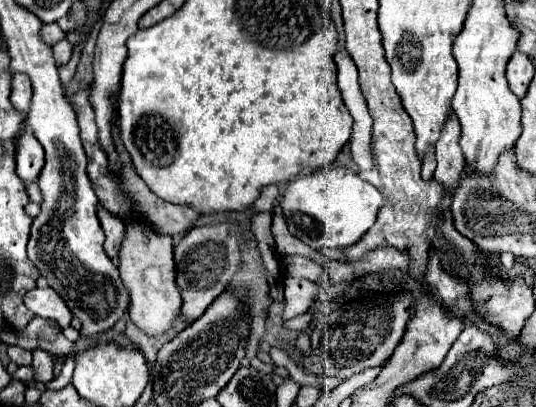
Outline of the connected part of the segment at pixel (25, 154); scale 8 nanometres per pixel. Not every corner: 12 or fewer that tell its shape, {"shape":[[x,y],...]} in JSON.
{"shape":[[25,130],[17,138],[17,176],[37,182],[43,146]]}

